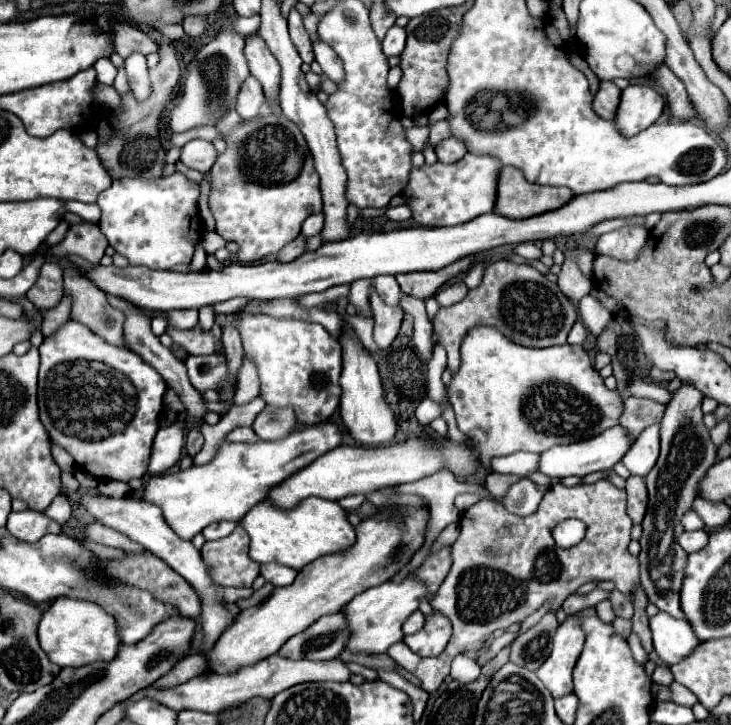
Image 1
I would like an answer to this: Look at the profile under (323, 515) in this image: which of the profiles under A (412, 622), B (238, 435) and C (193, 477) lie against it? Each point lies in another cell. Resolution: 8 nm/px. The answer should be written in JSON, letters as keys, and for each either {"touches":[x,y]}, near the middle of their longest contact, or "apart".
{"A":"apart","B":"apart","C":{"touches":[250,509]}}

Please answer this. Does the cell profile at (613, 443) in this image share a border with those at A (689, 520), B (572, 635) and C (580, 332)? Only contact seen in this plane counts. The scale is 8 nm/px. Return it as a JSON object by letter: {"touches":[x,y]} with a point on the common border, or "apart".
{"A":"apart","B":"apart","C":"apart"}

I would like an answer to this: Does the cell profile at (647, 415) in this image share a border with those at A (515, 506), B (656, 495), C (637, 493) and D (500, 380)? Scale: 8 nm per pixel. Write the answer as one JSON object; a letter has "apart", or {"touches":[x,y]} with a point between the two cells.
{"A":"apart","B":{"touches":[663,413]},"C":"apart","D":{"touches":[622,410]}}

